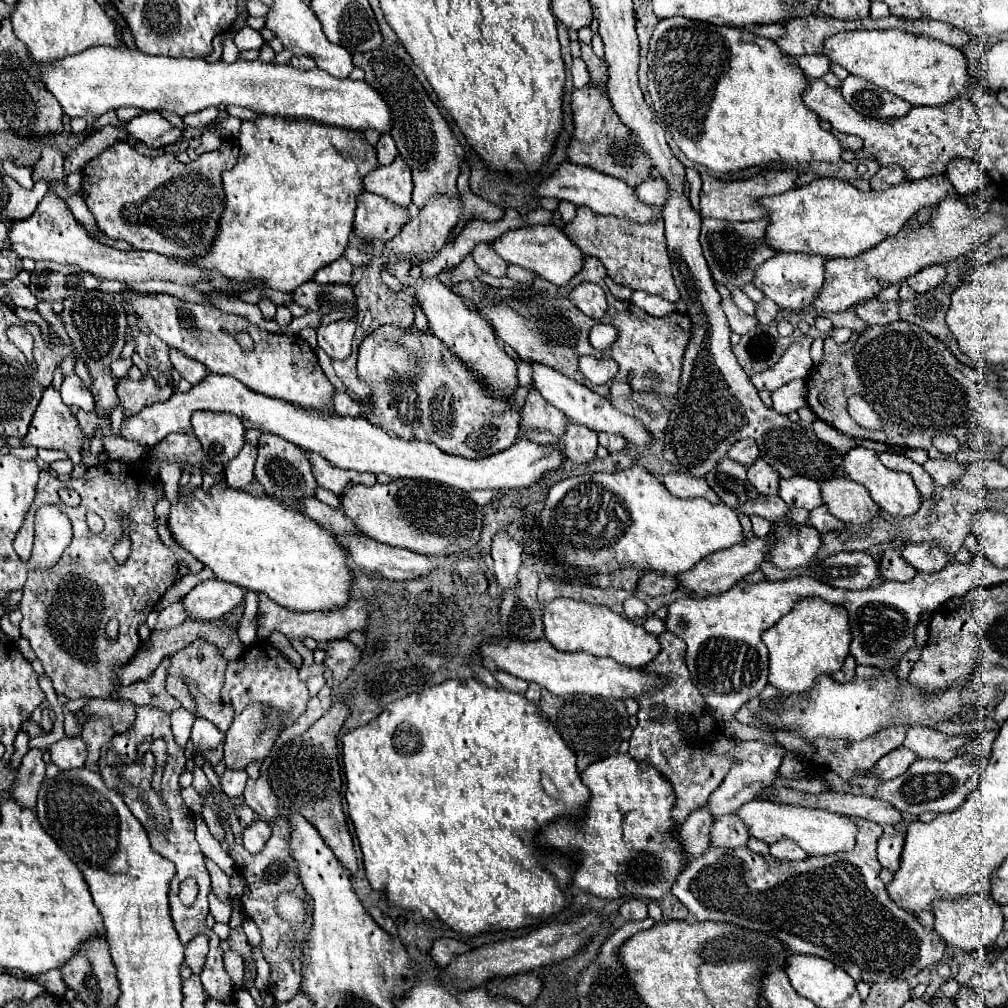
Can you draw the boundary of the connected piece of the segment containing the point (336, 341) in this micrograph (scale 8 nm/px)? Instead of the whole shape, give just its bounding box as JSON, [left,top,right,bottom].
[317,320,355,360]

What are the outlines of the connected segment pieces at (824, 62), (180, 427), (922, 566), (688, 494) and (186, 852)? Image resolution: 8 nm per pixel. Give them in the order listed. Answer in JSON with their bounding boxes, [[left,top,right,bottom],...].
[[795,54,831,78],[121,374,565,490],[901,542,949,572],[661,472,721,504],[99,706,235,1002]]

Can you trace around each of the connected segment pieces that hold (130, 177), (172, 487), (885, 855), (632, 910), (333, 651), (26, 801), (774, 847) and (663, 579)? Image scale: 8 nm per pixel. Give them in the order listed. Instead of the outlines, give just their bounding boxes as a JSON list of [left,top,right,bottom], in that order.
[[81,138,239,258],[161,464,181,504],[877,834,903,872],[619,900,647,920],[325,640,361,680],[11,750,45,808],[771,840,809,862],[637,572,677,596]]

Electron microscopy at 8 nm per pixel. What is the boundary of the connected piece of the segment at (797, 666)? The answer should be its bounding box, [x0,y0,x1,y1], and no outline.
[763,596,851,694]

